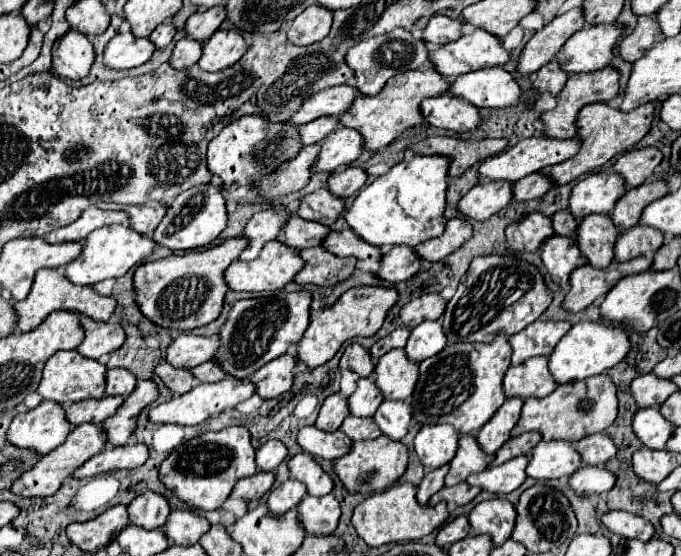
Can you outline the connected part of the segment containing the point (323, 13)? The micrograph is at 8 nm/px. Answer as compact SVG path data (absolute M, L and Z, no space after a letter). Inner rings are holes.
M316 2L292 20L288 28L288 40L298 46L308 46L326 38L330 26L332 26L332 12Z

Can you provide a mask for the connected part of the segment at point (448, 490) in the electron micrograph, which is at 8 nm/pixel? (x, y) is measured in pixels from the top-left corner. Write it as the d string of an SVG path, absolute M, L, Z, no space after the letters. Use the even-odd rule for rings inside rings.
M460 482L460 484L456 484L456 486L444 486L442 490L438 490L438 492L430 498L428 504L438 504L438 502L444 500L444 502L448 502L450 508L454 508L454 506L464 506L464 504L468 504L480 490L482 490L480 486L470 486L468 482Z

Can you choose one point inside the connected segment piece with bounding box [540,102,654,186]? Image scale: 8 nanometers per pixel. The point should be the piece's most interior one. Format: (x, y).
(604, 132)

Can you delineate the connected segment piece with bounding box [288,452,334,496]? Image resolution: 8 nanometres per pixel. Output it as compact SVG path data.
M306 452L296 454L290 462L288 462L290 474L294 480L306 482L308 486L308 494L312 496L324 496L330 494L334 488L332 478L322 470L322 466Z

